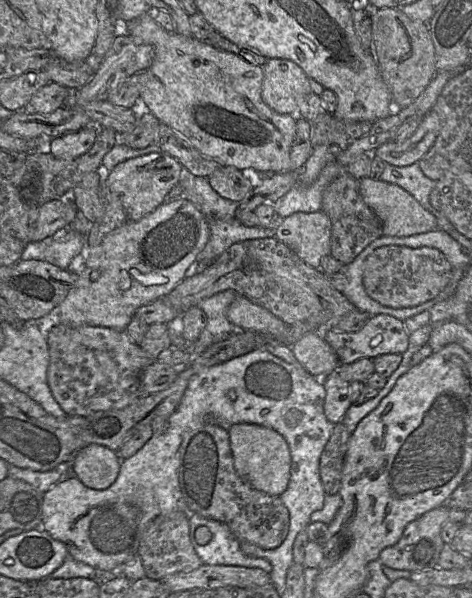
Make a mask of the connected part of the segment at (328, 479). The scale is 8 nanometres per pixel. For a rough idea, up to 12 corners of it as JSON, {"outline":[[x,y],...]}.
{"outline":[[334,424],[319,460],[327,495],[339,492],[351,433]]}

